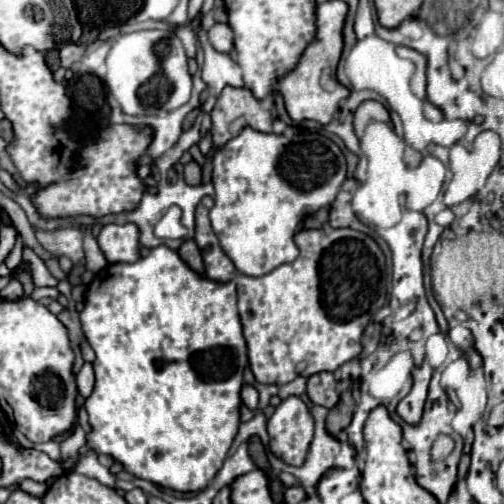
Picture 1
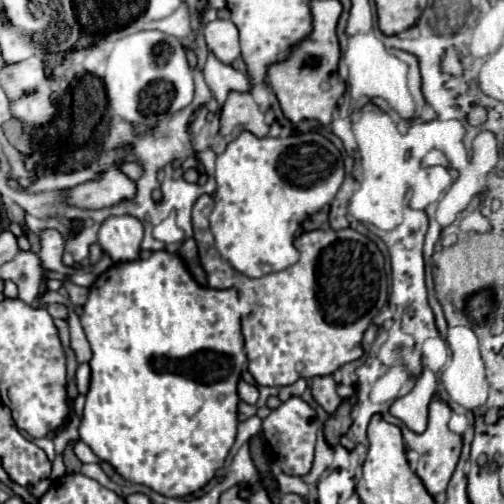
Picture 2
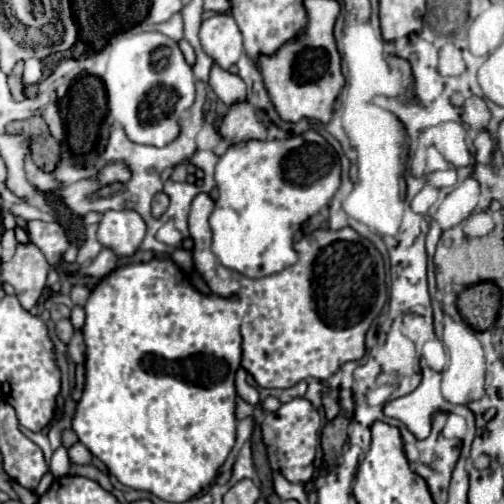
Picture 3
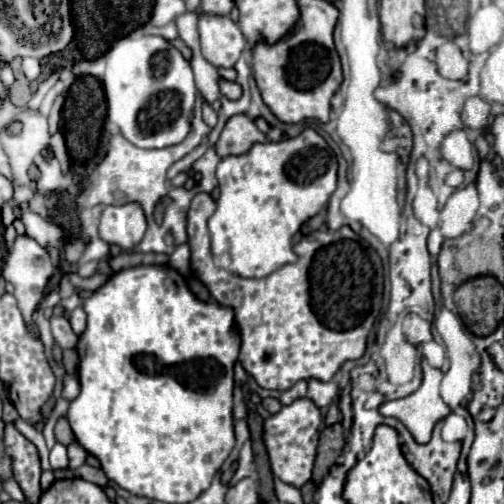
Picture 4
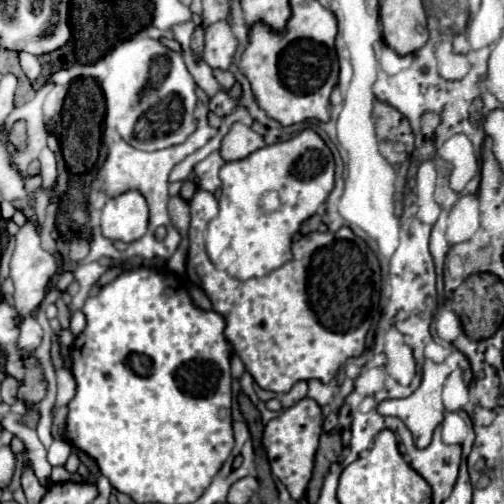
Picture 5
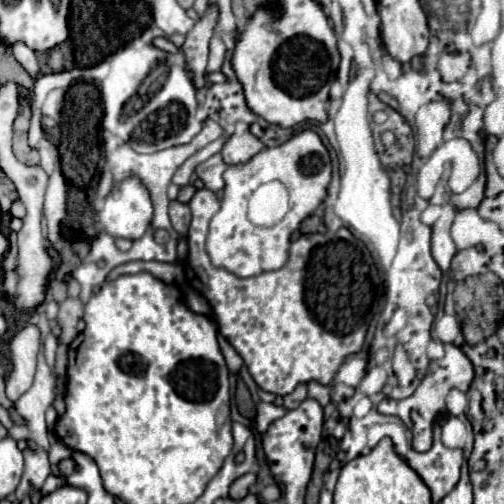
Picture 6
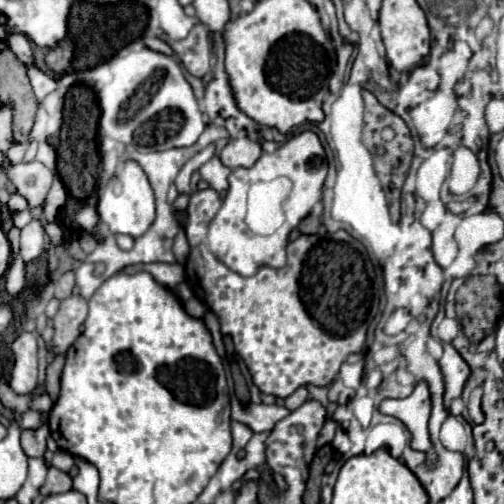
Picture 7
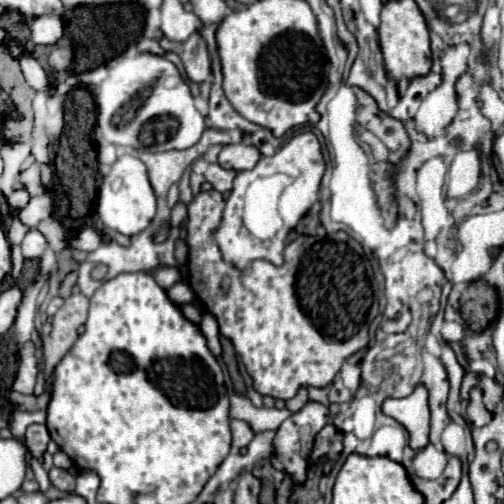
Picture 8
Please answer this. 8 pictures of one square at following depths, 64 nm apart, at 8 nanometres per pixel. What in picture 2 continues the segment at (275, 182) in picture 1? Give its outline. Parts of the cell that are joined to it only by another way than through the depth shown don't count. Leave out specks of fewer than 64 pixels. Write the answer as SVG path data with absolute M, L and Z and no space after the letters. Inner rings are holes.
M246 130L216 158L214 176L216 194L214 210L210 212L210 228L216 238L216 248L238 272L260 278L296 264L298 250L294 248L294 236L302 220L332 202L344 180L344 162L338 148L318 132L300 132L288 138L258 138Z

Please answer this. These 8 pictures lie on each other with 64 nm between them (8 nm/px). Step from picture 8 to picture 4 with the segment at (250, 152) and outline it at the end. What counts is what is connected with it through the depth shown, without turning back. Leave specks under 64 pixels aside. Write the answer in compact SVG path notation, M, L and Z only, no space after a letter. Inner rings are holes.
M234 114L226 122L214 150L224 158L230 154L244 154L256 142L266 142L266 136L256 128L254 120L248 114Z

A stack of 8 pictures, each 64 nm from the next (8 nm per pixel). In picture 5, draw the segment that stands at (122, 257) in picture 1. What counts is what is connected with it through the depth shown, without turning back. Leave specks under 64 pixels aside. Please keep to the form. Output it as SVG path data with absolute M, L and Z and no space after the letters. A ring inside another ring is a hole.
M132 190L118 196L118 198L108 200L106 206L102 208L100 228L108 240L122 240L126 244L140 240L148 230L148 204L146 204L146 200L138 192L132 192Z

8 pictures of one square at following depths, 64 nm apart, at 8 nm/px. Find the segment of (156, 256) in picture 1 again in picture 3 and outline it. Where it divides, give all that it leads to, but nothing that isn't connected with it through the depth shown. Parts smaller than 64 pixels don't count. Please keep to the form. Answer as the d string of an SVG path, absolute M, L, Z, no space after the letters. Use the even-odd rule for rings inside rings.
M152 258L150 262L136 262L136 264L124 264L114 268L110 274L106 274L94 288L92 294L84 306L86 310L86 320L82 326L84 342L88 346L86 354L86 386L80 404L76 406L76 416L74 416L74 432L78 434L80 442L96 456L100 458L112 476L116 476L124 486L136 488L136 490L146 490L156 494L162 500L168 502L186 502L192 496L196 496L200 490L210 486L214 476L218 474L218 468L224 464L226 456L230 454L236 438L236 388L234 388L234 376L236 370L240 368L242 360L242 336L240 336L240 316L236 312L238 308L238 298L236 296L208 296L198 292L182 268L174 264L170 258Z

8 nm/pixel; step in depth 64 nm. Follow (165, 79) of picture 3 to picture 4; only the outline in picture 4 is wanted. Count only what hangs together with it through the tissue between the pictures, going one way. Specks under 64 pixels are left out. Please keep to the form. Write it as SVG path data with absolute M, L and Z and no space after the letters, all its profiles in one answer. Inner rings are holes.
M142 36L136 40L118 40L110 50L110 60L104 74L104 90L108 102L108 120L116 124L126 140L140 148L166 148L178 144L190 132L190 112L196 100L196 84L190 64L162 36Z

